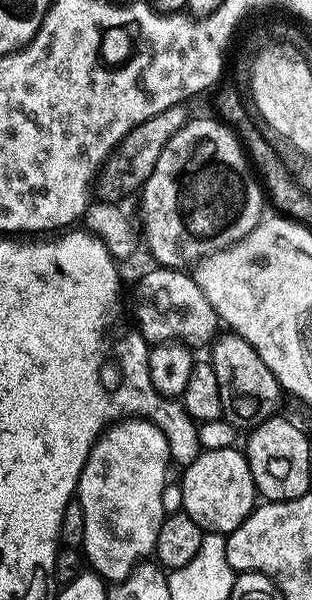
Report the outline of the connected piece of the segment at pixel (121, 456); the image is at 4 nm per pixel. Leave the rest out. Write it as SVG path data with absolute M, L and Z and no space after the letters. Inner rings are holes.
M120 418L109 423L90 450L78 485L78 499L86 518L82 552L91 571L103 576L105 581L124 580L137 564L147 561L155 553L158 530L166 515L164 479L168 476L168 464L170 457L166 434L162 434L160 427L145 418Z

